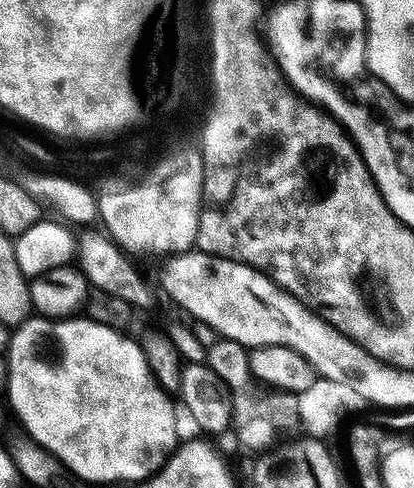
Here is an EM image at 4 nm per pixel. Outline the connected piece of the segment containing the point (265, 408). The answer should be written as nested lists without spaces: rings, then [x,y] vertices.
[[[218,337],[212,345],[206,347],[205,361],[213,368],[231,393],[232,429],[238,440],[247,448],[266,449],[275,436],[298,423],[298,402],[294,394],[286,392],[264,391],[259,396],[252,384],[251,370],[248,367],[248,349],[228,338]]]

